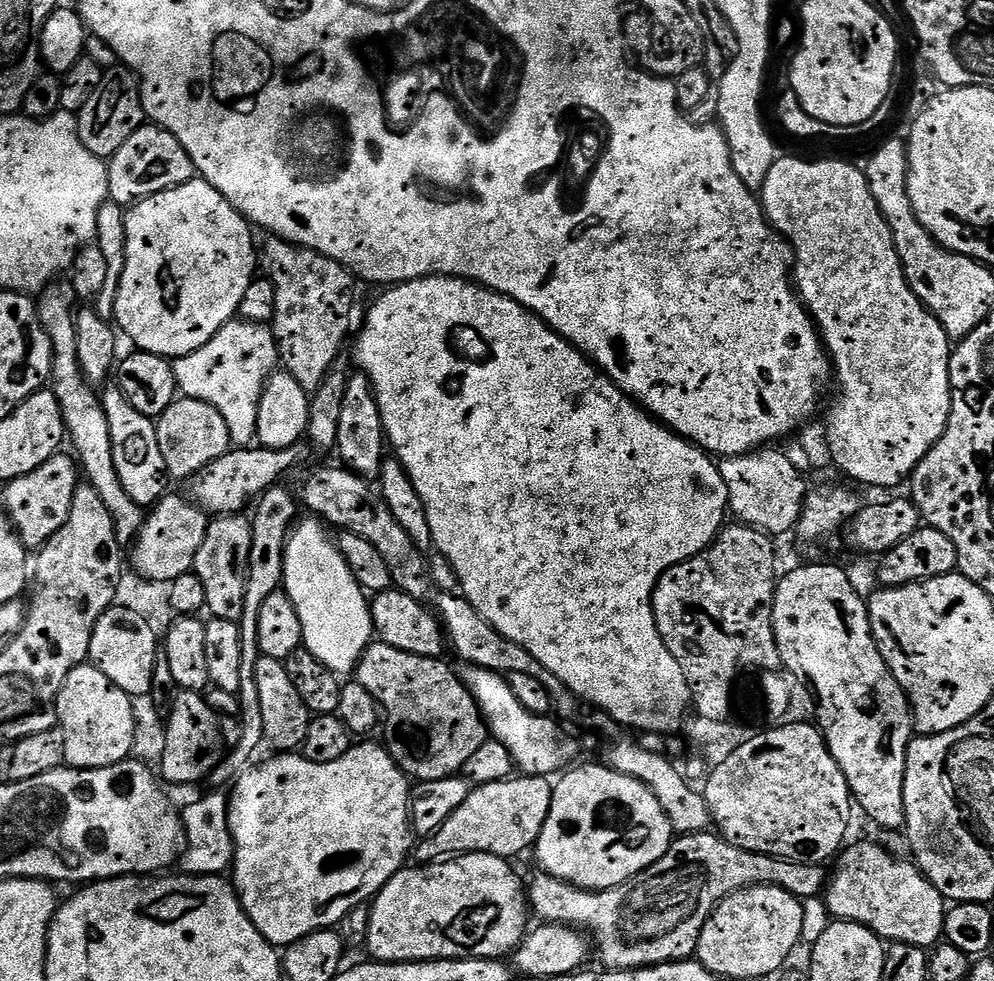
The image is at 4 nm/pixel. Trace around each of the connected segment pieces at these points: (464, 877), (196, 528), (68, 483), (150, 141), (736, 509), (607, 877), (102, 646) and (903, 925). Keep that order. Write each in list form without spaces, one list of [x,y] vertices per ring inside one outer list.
[[[465,852],[464,855],[455,858],[445,858],[434,864],[423,866],[405,867],[381,892],[376,893],[371,901],[370,907],[370,930],[368,931],[368,942],[366,952],[369,952],[371,959],[385,964],[415,964],[422,960],[498,960],[515,953],[516,947],[524,941],[526,933],[529,931],[528,916],[530,920],[530,905],[526,895],[526,884],[522,879],[516,877],[516,872],[511,868],[509,861],[503,856],[486,854],[485,852]]]
[[[166,494],[147,513],[145,522],[140,527],[140,535],[130,548],[131,567],[136,574],[153,580],[154,583],[166,583],[193,571],[192,563],[198,554],[198,546],[202,546],[202,538],[206,538],[210,516],[199,503],[188,500]]]
[[[57,454],[51,456],[38,470],[25,476],[19,476],[7,481],[8,488],[2,496],[2,502],[8,507],[8,517],[12,526],[20,535],[24,547],[29,550],[39,550],[66,522],[70,514],[70,506],[74,502],[74,494],[78,483],[78,464],[71,455]]]
[[[145,126],[130,134],[122,146],[107,161],[108,194],[111,203],[131,206],[150,194],[190,182],[197,175],[190,154],[182,150],[182,142],[164,128]]]
[[[765,446],[742,456],[727,456],[719,461],[720,473],[727,484],[731,515],[739,522],[779,538],[797,527],[808,486],[805,475],[790,462],[785,451]]]
[[[600,762],[578,767],[565,771],[555,781],[550,814],[534,845],[536,860],[540,863],[538,868],[548,876],[590,892],[617,888],[619,884],[631,882],[639,872],[645,872],[667,854],[674,839],[671,820],[660,805],[660,799],[642,782],[618,774]]]
[[[113,606],[98,618],[94,626],[94,634],[90,638],[88,655],[91,664],[114,686],[118,686],[126,695],[134,697],[146,695],[153,691],[156,655],[158,653],[158,632],[152,628],[145,618],[139,617],[131,610]]]
[[[872,842],[851,844],[841,853],[840,863],[832,870],[824,894],[824,903],[835,919],[866,925],[879,938],[891,942],[918,945],[925,950],[935,947],[943,939],[945,914],[948,909],[944,896],[916,867],[913,861],[900,860]]]

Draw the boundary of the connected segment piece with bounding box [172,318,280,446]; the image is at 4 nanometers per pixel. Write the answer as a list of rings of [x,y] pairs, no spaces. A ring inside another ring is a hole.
[[[234,318],[224,324],[206,346],[175,357],[172,369],[179,395],[214,406],[226,421],[233,445],[248,446],[256,440],[258,406],[264,387],[279,364],[280,351],[271,327],[267,323]]]

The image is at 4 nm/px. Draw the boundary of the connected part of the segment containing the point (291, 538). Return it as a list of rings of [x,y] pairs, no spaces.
[[[301,519],[288,534],[284,551],[284,583],[282,591],[294,602],[294,610],[298,610],[298,622],[302,622],[302,644],[322,662],[331,672],[344,678],[346,674],[355,673],[356,665],[364,656],[369,644],[374,640],[372,626],[372,609],[369,597],[354,578],[346,558],[340,552],[340,545],[333,533],[319,519]]]

